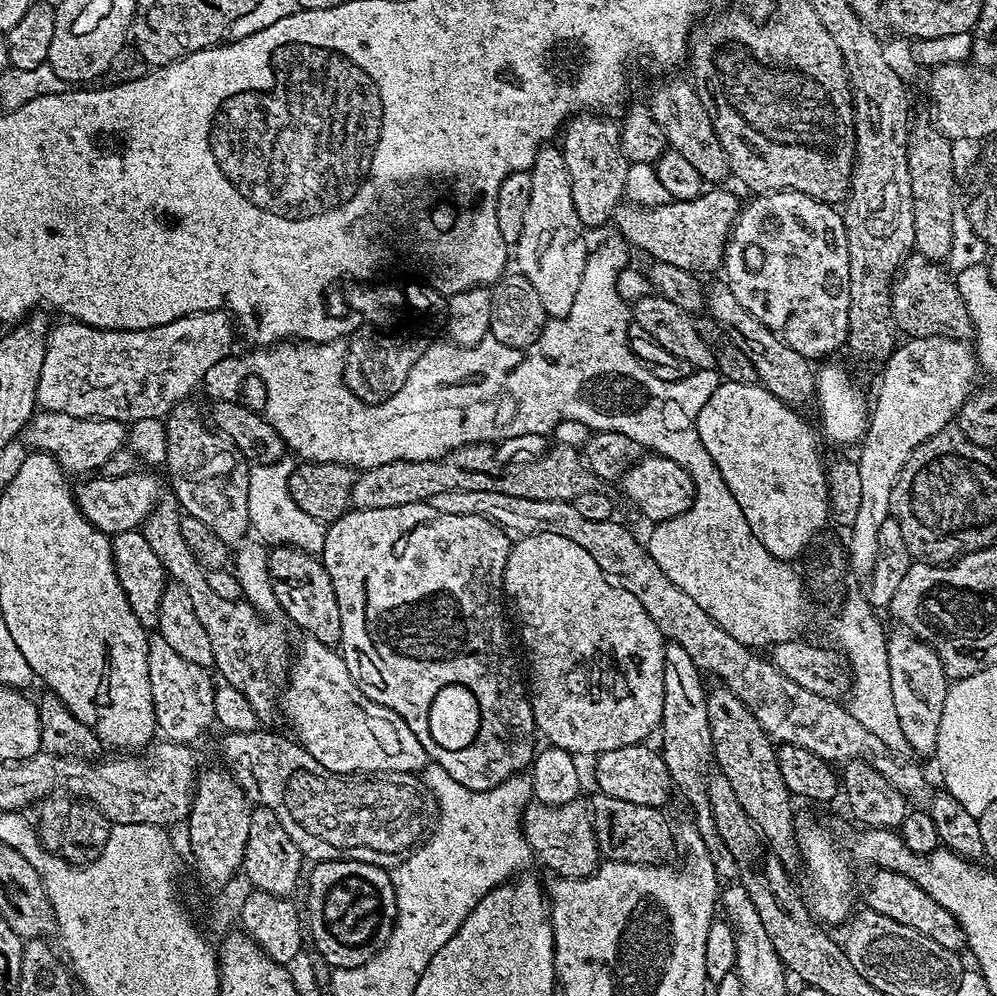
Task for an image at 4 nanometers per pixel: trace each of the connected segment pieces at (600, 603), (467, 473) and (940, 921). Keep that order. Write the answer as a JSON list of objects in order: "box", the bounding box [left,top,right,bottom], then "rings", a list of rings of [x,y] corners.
[{"box":[504,532,664,757],"rings":[[[536,532],[532,536],[520,536],[515,541],[508,555],[506,570],[504,571],[504,591],[507,599],[516,607],[516,616],[520,619],[520,636],[524,639],[524,648],[532,659],[532,680],[530,676],[530,699],[532,701],[532,713],[536,723],[536,731],[541,737],[544,736],[553,748],[561,748],[581,757],[595,757],[606,750],[618,750],[618,746],[630,746],[647,741],[648,735],[654,733],[660,727],[662,718],[662,698],[664,687],[662,686],[662,666],[664,665],[664,635],[658,630],[654,618],[642,610],[642,602],[634,598],[626,590],[622,590],[613,584],[607,576],[602,574],[598,562],[590,558],[578,542],[570,542],[570,538],[562,538],[562,534],[550,534],[549,532]]]},{"box":[351,443,602,510],"rings":[[[553,443],[551,447],[549,452],[544,452],[533,460],[512,460],[509,464],[496,464],[496,452],[492,444],[467,444],[437,460],[399,460],[365,468],[357,475],[352,487],[351,507],[381,510],[386,506],[430,502],[434,494],[444,494],[446,490],[494,490],[494,494],[510,494],[510,498],[570,502],[578,498],[578,494],[586,494],[586,490],[601,487],[602,481],[588,469],[579,447],[557,443]]]},{"box":[864,868,965,953],"rings":[[[885,868],[873,871],[873,876],[869,878],[868,885],[864,888],[864,900],[871,911],[878,914],[886,914],[886,918],[894,918],[894,922],[902,922],[902,926],[910,926],[938,942],[940,946],[946,946],[946,950],[959,953],[965,947],[964,931],[962,926],[950,914],[950,910],[945,910],[943,906],[938,906],[922,886],[918,886],[909,876],[902,875],[901,872],[891,872]]]}]

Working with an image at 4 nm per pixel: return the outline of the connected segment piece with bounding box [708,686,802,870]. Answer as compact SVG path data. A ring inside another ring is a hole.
M716 686L716 689L708 692L708 717L710 718L715 767L723 771L734 790L734 795L738 797L742 810L746 810L746 814L750 814L750 818L758 826L760 833L764 835L764 840L771 846L772 853L783 862L784 867L789 870L801 867L798 824L797 821L792 821L794 797L789 792L786 782L782 782L782 770L778 770L777 745L772 737L766 734L766 730L762 730L758 718L754 718L754 714L750 714L750 710L744 705L742 698L738 698L738 694L734 694L728 688Z

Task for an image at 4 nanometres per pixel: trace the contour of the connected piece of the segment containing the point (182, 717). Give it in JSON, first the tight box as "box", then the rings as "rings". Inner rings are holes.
{"box":[146,634,216,745],"rings":[[[158,634],[148,636],[146,666],[150,674],[150,694],[154,702],[159,735],[173,744],[191,745],[192,740],[198,739],[208,727],[213,727],[216,718],[214,714],[216,684],[213,673],[194,662],[186,662],[186,658],[182,658],[182,654],[177,654],[170,647],[170,642],[166,642],[166,638]]]}

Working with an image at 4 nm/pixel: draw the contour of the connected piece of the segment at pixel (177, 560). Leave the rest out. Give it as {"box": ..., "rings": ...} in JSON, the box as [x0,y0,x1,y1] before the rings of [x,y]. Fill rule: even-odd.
{"box":[142,499,290,722],"rings":[[[161,499],[160,503],[156,505],[156,509],[144,519],[142,531],[146,542],[150,542],[154,554],[158,554],[158,562],[162,562],[164,571],[171,578],[171,581],[182,586],[182,590],[186,590],[187,596],[190,597],[190,602],[194,606],[194,614],[198,618],[198,622],[202,622],[206,634],[210,637],[210,650],[214,650],[212,662],[218,676],[218,671],[220,671],[219,679],[223,683],[234,686],[242,694],[246,694],[246,700],[250,702],[250,706],[254,706],[257,721],[264,722],[264,720],[270,719],[272,715],[277,715],[280,694],[288,678],[290,667],[288,636],[275,624],[277,622],[275,619],[263,615],[256,608],[251,608],[247,600],[243,598],[239,600],[221,598],[210,587],[208,572],[198,562],[198,558],[194,558],[190,546],[186,546],[186,538],[182,538],[181,515],[180,505],[176,503],[175,499]]]}

